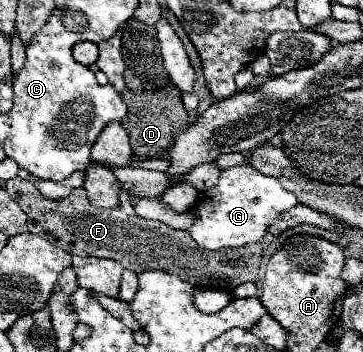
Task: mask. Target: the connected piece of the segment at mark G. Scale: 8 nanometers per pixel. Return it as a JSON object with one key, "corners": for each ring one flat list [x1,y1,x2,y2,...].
{"corners":[[249,165,229,167,221,173,219,183,211,191,199,193,195,203,195,223,187,233,203,249,227,249,241,247,247,243,259,241,275,219,297,205,297,197,285,191,277,179,269,179,259,171,253,171]]}

